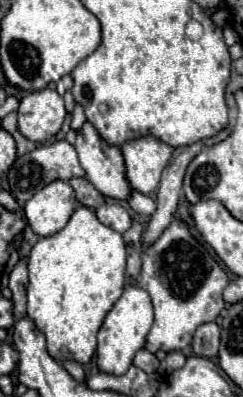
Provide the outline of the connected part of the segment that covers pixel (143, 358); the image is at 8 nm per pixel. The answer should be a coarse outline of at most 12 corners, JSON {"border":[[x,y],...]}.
{"border":[[147,349],[135,355],[133,365],[145,373],[159,369],[159,359]]}

